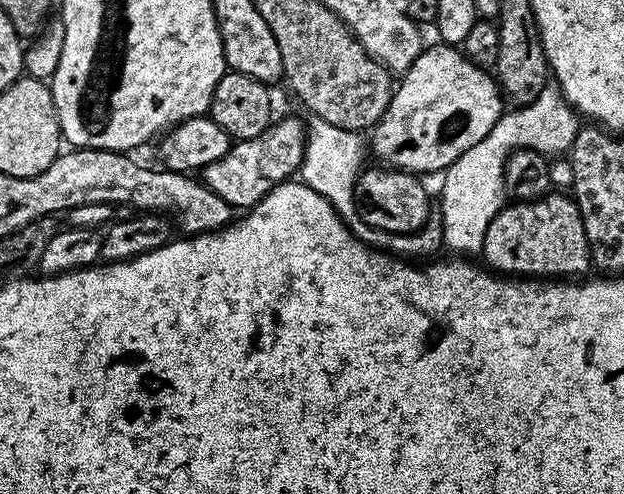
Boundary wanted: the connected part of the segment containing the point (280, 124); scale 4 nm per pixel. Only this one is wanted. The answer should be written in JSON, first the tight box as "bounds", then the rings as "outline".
{"bounds":[202,116,305,210],"outline":[[[296,116],[277,119],[265,132],[258,134],[258,138],[235,141],[232,149],[218,158],[218,162],[210,162],[210,166],[202,170],[202,182],[234,210],[251,210],[272,188],[291,181],[299,173],[300,163],[304,161],[305,141],[303,119],[300,121]]]}

